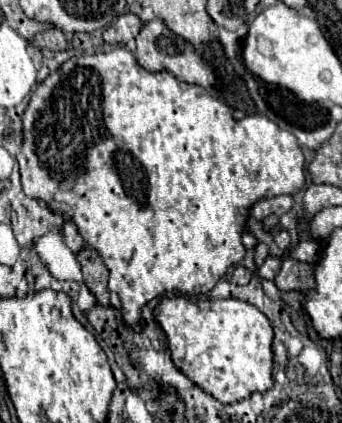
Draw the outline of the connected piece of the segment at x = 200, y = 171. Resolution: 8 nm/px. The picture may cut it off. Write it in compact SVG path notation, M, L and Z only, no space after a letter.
M126 47L112 49L108 53L96 53L96 55L80 55L68 59L58 71L50 73L38 89L32 93L30 103L24 111L24 145L18 155L20 163L20 175L22 175L22 187L24 193L32 199L44 201L52 213L62 215L66 221L72 221L82 235L82 239L100 253L104 265L110 271L108 289L114 291L120 299L120 313L128 327L134 331L142 331L142 307L164 295L164 293L186 293L186 295L206 295L214 289L214 285L220 281L220 277L226 275L228 267L238 265L244 257L244 245L242 245L242 231L250 217L250 209L256 201L276 195L294 195L304 187L304 153L296 137L284 129L280 129L276 123L272 123L264 115L250 115L240 121L232 117L232 107L222 101L220 97L212 95L200 85L190 85L184 81L178 81L168 71L150 73L144 67L138 65L132 51Z

